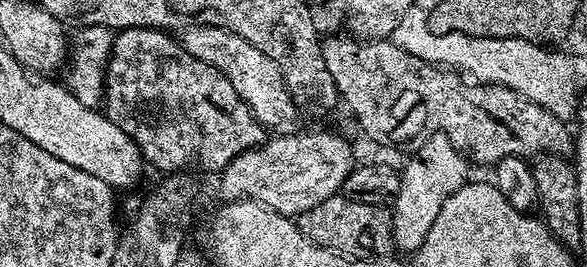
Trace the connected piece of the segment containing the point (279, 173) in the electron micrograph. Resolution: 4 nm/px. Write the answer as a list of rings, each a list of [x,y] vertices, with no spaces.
[[[296,131],[272,136],[257,148],[247,149],[234,157],[218,174],[219,193],[224,202],[256,201],[281,215],[295,219],[300,213],[309,211],[309,207],[317,207],[317,203],[325,203],[325,199],[336,196],[342,190],[352,168],[351,149],[337,134]]]

